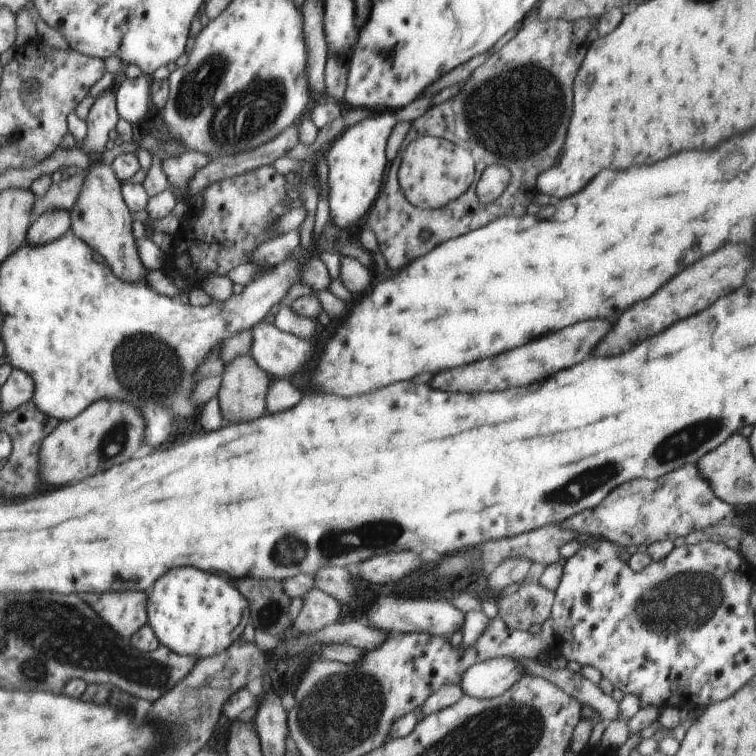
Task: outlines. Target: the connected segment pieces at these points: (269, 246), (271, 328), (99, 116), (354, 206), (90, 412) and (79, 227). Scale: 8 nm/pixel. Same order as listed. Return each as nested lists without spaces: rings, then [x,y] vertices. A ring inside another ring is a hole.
[[[299,229],[290,230],[286,234],[266,240],[252,252],[250,260],[258,266],[263,267],[265,264],[273,266],[285,260],[299,246]]]
[[[262,321],[251,330],[250,355],[272,380],[296,378],[314,354],[312,340],[281,331],[275,324]]]
[[[106,90],[96,97],[87,117],[85,118],[87,134],[82,147],[91,156],[101,154],[111,145],[108,134],[119,122],[119,111],[112,91]]]
[[[432,97],[414,99],[408,106],[394,112],[380,114],[362,119],[347,127],[336,140],[332,142],[325,156],[328,172],[328,206],[330,222],[342,230],[352,230],[360,225],[360,218],[370,210],[376,196],[384,184],[386,168],[389,164],[386,158],[387,140],[398,122],[412,122],[422,116],[432,105]]]
[[[96,400],[80,415],[61,421],[43,440],[39,454],[41,480],[46,486],[64,486],[122,464],[144,444],[146,431],[147,421],[134,404]]]
[[[95,157],[94,164],[90,164],[90,168],[84,173],[86,176],[84,176],[80,196],[71,208],[70,231],[74,236],[80,237],[80,240],[87,240],[92,248],[96,248],[97,254],[108,264],[108,268],[120,277],[120,280],[147,282],[146,273],[150,270],[142,264],[132,235],[134,214],[124,200],[122,187],[114,169],[102,162],[97,162]]]

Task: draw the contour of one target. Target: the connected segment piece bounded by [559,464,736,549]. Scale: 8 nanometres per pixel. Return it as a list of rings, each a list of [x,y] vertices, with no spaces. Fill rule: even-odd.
[[[688,464],[656,480],[640,478],[612,490],[598,506],[583,510],[559,523],[562,530],[572,530],[580,538],[604,538],[627,549],[629,546],[649,546],[663,540],[674,541],[694,530],[712,524],[732,524],[735,506],[730,506],[714,494],[708,480],[700,476],[699,466]]]

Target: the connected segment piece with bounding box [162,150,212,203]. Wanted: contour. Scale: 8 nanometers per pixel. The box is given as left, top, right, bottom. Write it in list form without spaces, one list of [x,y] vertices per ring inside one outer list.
[[[198,150],[186,151],[182,156],[168,156],[162,162],[163,171],[168,178],[168,184],[176,190],[180,201],[186,201],[190,180],[198,170],[202,170],[212,158]]]

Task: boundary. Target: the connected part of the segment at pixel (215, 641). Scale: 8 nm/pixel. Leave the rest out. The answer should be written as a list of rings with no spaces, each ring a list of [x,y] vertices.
[[[176,568],[176,572],[168,572],[150,596],[147,625],[161,645],[181,655],[197,658],[218,655],[234,644],[244,632],[242,626],[250,623],[248,602],[236,586],[196,568]]]

